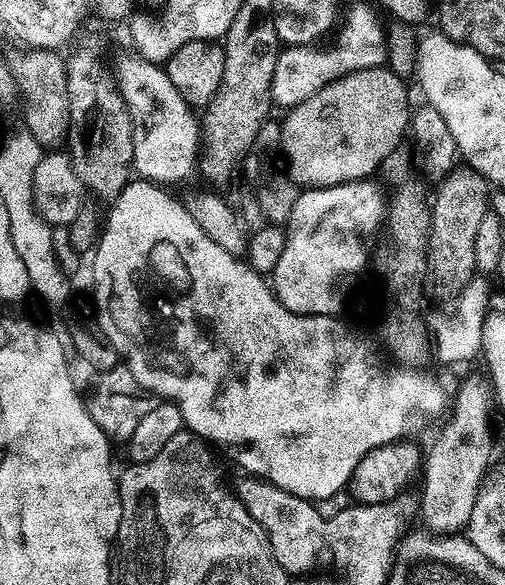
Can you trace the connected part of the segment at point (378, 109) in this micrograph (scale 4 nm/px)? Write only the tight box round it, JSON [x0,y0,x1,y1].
[280,67,410,189]

